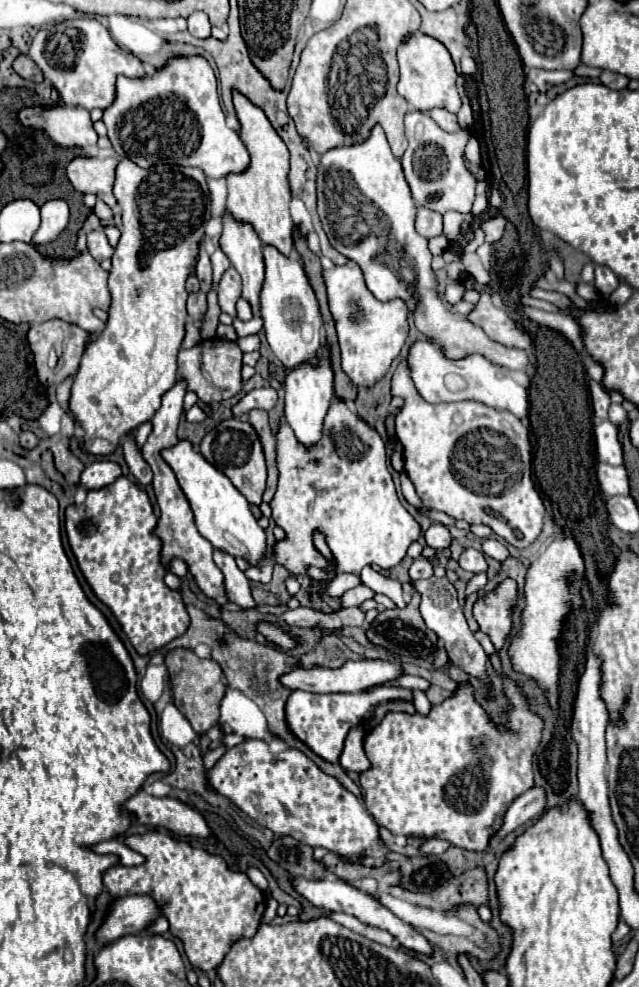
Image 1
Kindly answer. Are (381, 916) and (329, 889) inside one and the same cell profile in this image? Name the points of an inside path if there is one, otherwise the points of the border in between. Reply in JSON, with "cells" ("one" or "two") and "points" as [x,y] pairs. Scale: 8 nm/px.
{"cells":"one","points":[[369,911]]}

